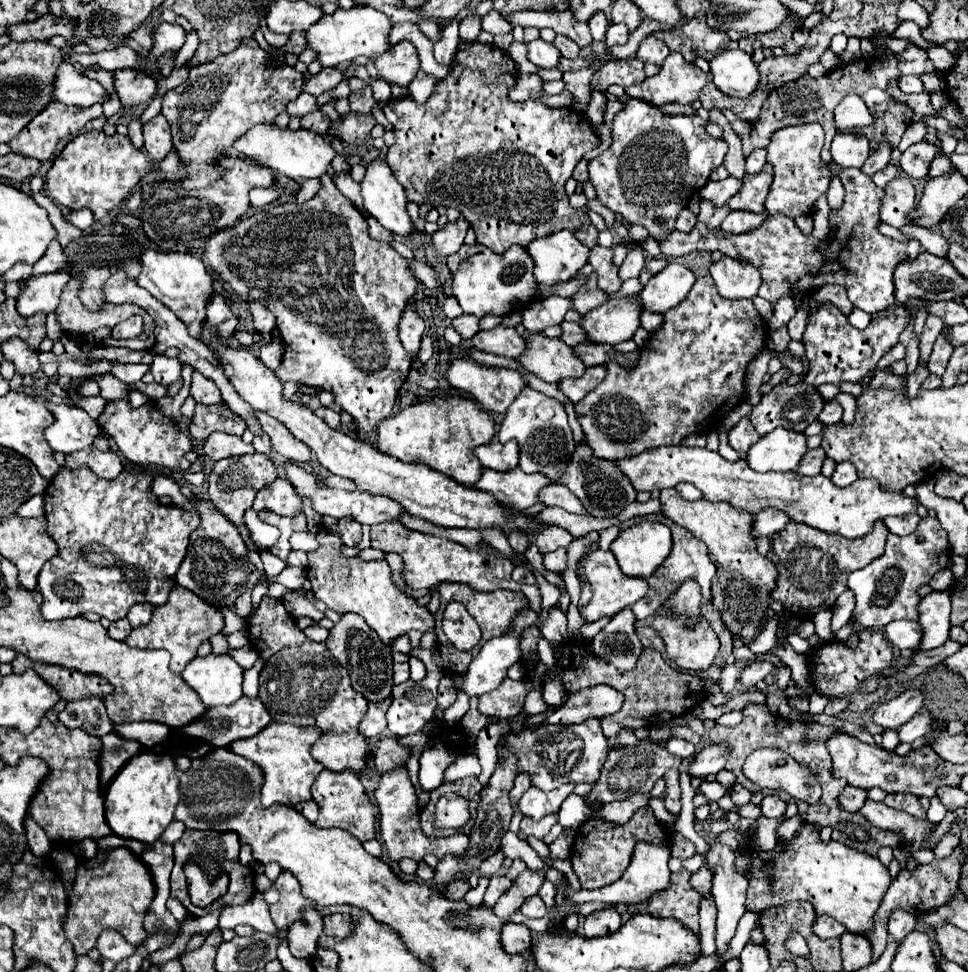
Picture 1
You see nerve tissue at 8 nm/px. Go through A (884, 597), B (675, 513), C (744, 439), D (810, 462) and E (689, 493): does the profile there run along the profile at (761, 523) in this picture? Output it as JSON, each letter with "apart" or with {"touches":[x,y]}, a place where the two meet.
{"A":"apart","B":{"touches":[750,528]},"C":"apart","D":"apart","E":"apart"}

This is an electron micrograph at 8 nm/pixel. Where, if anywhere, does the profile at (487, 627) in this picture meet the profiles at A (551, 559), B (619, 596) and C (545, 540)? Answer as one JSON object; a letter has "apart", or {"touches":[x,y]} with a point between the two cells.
{"A":"apart","B":"apart","C":"apart"}

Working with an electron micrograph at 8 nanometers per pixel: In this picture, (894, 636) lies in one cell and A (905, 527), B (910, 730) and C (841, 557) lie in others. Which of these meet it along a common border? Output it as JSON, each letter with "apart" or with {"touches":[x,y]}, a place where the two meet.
{"A":"apart","B":"apart","C":"apart"}

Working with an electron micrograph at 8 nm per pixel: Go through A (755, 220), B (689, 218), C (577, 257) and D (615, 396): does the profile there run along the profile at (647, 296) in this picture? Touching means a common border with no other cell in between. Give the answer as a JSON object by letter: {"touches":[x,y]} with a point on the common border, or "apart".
{"A":"apart","B":"apart","C":"apart","D":{"touches":[682,299]}}

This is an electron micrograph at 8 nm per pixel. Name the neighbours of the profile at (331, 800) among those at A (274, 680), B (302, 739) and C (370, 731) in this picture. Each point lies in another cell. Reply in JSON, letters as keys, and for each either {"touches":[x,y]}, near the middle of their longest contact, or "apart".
{"A":{"touches":[342,770]},"B":{"touches":[312,783]},"C":"apart"}

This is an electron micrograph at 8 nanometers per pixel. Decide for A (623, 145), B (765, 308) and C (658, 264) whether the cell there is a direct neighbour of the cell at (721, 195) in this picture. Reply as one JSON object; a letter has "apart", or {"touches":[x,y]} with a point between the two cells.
{"A":{"touches":[703,185]},"B":"apart","C":"apart"}

